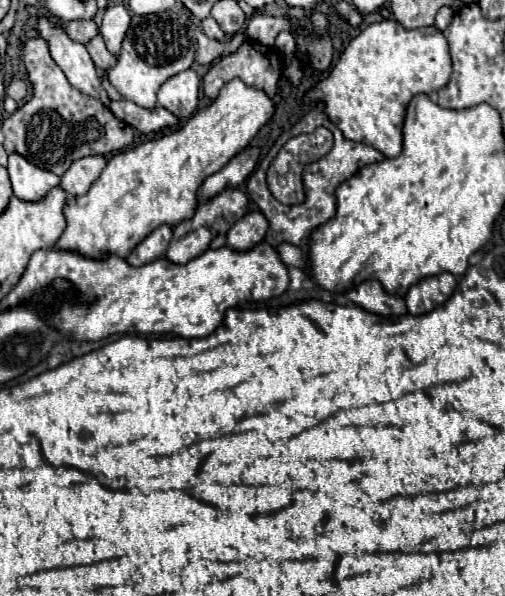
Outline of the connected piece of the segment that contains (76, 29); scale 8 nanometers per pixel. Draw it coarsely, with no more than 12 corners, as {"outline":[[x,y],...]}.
{"outline":[[73,20],[65,30],[73,40],[87,44],[99,34],[95,20]]}

